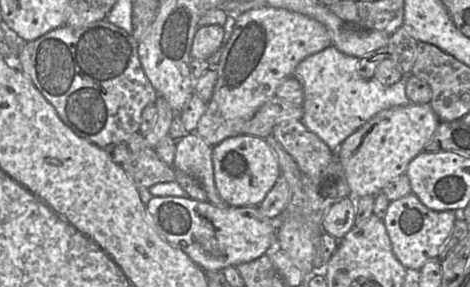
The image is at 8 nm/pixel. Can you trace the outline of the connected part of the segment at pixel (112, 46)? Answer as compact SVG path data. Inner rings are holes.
M105 18L83 27L62 26L26 42L16 56L17 66L55 108L59 118L79 137L100 148L128 139L139 131L143 110L158 98L138 53L139 42Z

